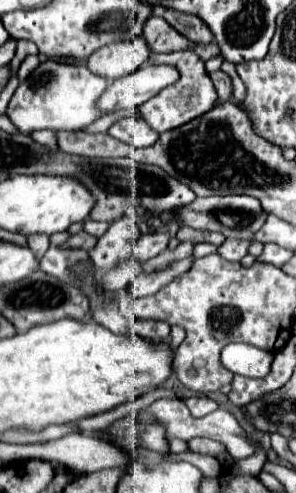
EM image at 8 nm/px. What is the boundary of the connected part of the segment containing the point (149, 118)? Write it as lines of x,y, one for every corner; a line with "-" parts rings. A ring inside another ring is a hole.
180,50
180,52
170,52
170,54
152,54
150,64
152,62
154,64
174,64
180,68
180,80
174,86
168,86
166,90
162,90
160,94
156,94
154,98
150,98
146,104
142,104
138,108
138,112
152,126
152,130
166,132
166,130
178,128
178,126
186,124
188,120
196,118
198,114
204,114
206,110
210,110
210,106
214,106
214,102
218,100
212,80
204,68
204,62
192,50

